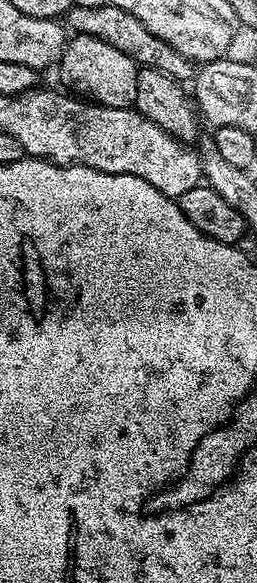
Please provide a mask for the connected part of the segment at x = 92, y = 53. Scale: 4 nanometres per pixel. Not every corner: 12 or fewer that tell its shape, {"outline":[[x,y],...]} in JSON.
{"outline":[[91,35],[68,39],[57,72],[92,103],[134,105],[138,65]]}

